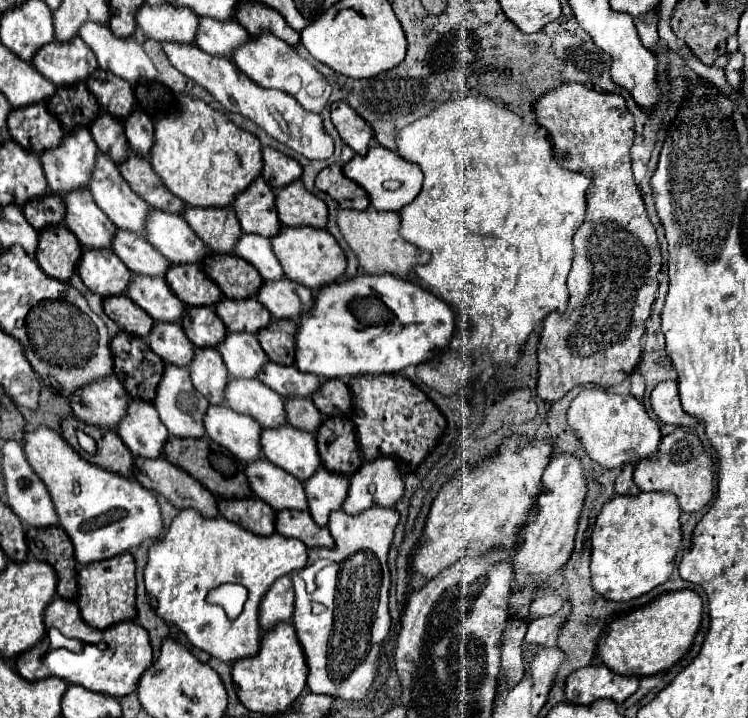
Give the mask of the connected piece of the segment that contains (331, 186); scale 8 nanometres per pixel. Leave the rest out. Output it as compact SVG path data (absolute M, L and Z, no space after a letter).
M330 165L322 173L318 173L316 189L328 193L334 201L338 201L342 209L364 211L370 205L364 189L358 189L358 185L344 177L340 169L342 169L340 165Z

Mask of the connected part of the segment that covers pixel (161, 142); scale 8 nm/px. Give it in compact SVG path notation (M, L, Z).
M178 95L178 109L168 115L158 115L154 121L154 145L150 149L150 163L164 185L184 203L196 207L222 207L230 205L234 197L260 175L262 145L256 135L236 127L222 111L212 109L202 99L192 95Z

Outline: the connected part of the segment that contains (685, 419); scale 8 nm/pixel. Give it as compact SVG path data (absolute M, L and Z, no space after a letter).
M662 381L652 391L652 409L662 423L672 423L678 427L694 427L698 423L696 417L686 415L684 409L680 407L676 381Z

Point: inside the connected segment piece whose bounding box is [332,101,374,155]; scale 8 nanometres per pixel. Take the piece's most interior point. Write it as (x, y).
(355, 131)

